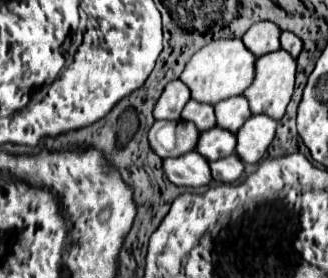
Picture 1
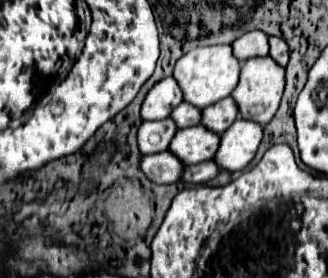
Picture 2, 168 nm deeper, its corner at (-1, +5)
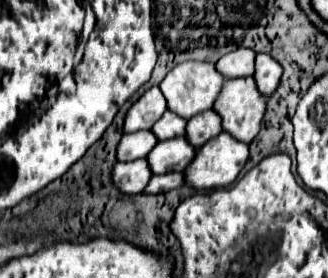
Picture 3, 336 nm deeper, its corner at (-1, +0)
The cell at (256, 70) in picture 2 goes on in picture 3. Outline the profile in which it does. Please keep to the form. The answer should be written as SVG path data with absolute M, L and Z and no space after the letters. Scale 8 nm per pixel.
M252 76L242 80L226 80L212 110L220 116L224 132L250 144L260 130L266 98L258 94Z

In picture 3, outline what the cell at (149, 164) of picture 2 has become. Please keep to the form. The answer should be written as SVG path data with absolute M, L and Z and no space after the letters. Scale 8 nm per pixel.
M144 158L134 162L118 162L112 168L112 184L124 194L140 194L142 186L148 184L150 176L152 172Z

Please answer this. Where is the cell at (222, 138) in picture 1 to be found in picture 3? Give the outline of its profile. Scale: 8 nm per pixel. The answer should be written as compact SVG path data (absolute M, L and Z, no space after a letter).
M174 138L158 142L150 154L146 156L150 172L166 174L166 172L182 172L190 158L194 158L196 148L186 144L186 138Z

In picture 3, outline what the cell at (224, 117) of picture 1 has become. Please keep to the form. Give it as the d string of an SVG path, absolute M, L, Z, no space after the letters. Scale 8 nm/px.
M212 110L200 112L198 116L190 118L186 124L186 140L190 144L194 144L194 148L200 148L202 144L206 144L206 140L218 136L222 132L218 114Z

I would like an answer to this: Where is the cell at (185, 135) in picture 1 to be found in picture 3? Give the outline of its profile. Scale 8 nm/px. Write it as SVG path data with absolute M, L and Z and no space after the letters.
M150 130L124 134L118 148L116 148L116 160L118 162L132 162L138 158L146 158L150 148L154 148L156 142L158 140L154 140L154 134Z

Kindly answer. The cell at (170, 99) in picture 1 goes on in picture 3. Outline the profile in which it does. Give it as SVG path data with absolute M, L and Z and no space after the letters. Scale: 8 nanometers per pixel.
M158 86L146 90L138 102L130 106L130 110L124 116L124 132L138 132L138 130L150 130L152 124L166 112L166 100Z

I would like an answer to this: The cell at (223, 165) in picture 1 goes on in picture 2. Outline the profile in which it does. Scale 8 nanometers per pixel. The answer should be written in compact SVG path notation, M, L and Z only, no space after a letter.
M204 161L198 165L190 165L186 167L186 175L184 175L184 183L208 183L210 179L214 179L220 173L220 167L216 161Z

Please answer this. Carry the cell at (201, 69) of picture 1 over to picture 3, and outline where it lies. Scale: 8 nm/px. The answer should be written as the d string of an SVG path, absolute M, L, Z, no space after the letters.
M182 62L166 74L166 78L160 82L160 90L166 98L168 110L188 120L188 118L196 116L198 112L210 110L210 104L214 104L218 92L222 90L222 84L224 84L224 78L214 68L214 64L210 64L210 62Z

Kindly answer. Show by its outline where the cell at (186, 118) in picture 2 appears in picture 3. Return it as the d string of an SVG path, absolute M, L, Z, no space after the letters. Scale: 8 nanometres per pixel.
M164 112L158 124L150 128L150 132L154 132L154 136L162 142L176 136L184 136L184 128L186 128L186 120L182 120L180 116L174 116L174 112Z

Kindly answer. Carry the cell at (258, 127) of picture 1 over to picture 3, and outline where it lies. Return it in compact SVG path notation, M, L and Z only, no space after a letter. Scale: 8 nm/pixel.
M220 132L200 146L184 170L184 184L194 190L216 190L230 186L248 160L248 144Z

